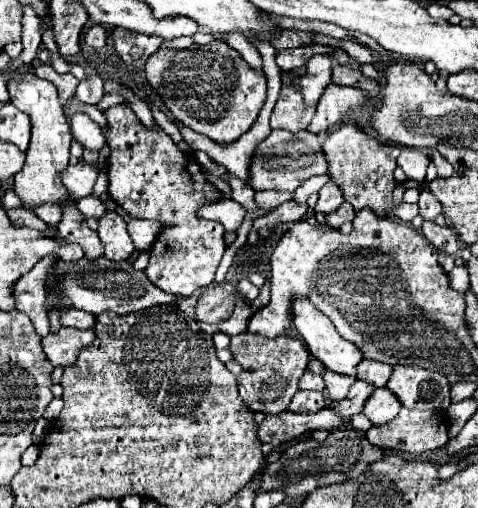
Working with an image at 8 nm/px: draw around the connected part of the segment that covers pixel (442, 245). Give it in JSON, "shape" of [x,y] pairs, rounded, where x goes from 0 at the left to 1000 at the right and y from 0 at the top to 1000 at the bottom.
{"shape":[[[885,437],[885,445],[881,445],[881,461],[914,488],[914,492],[923,492],[923,496],[956,496],[960,492],[960,469],[956,469],[956,461],[944,453],[944,449],[935,449],[935,445],[914,445],[910,437]]]}

